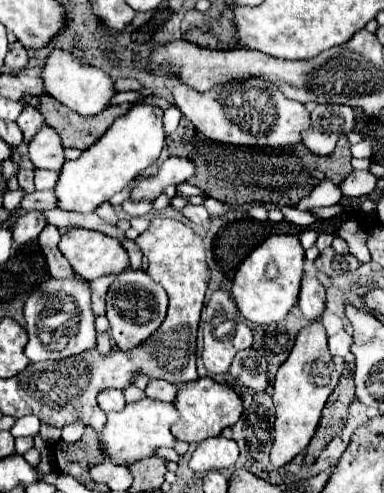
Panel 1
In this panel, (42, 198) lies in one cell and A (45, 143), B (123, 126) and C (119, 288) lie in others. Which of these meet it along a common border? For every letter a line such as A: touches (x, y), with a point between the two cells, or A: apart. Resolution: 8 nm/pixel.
A: apart
B: touches (56, 196)
C: apart

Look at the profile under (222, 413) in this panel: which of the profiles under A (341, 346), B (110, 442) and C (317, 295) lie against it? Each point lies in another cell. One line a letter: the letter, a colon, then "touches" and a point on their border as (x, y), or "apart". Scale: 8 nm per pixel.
A: apart
B: touches (175, 422)
C: apart

